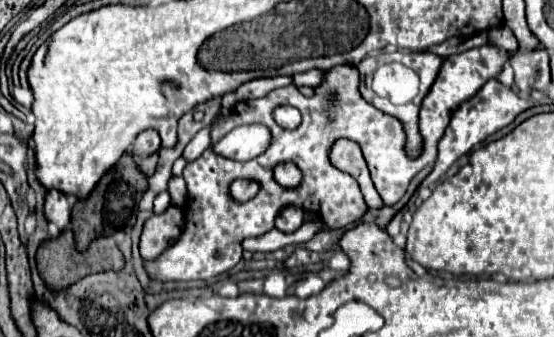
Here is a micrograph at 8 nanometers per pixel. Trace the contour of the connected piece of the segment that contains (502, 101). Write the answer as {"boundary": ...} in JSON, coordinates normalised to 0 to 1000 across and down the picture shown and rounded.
{"boundary":[[[886,231],[872,249],[872,261],[850,291],[843,297],[836,315],[825,320],[825,332],[818,338],[818,356],[810,362],[796,421],[792,421],[792,463],[785,481],[780,510],[767,528],[760,552],[774,555],[792,534],[792,522],[800,510],[810,504],[810,493],[836,457],[850,451],[861,427],[868,427],[879,404],[894,398],[897,386],[912,380],[915,368],[922,368],[930,356],[930,344],[951,320],[958,320],[966,303],[958,291],[940,291],[933,273],[926,273],[922,261],[908,255],[897,231]]]}

